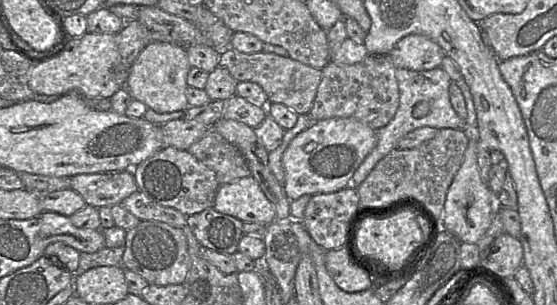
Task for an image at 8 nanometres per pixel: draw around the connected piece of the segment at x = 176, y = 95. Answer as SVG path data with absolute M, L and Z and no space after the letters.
M151 42L134 61L126 81L126 88L133 99L144 103L157 113L186 111L189 107L186 89L190 68L186 47L168 42Z

